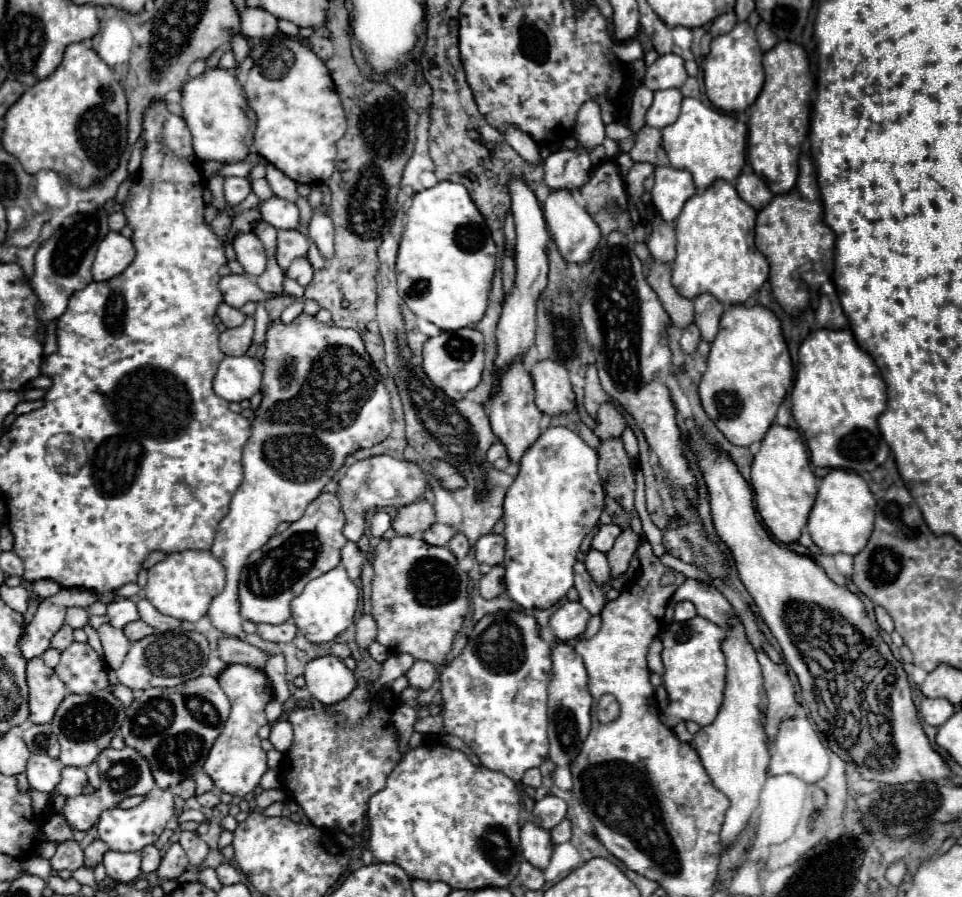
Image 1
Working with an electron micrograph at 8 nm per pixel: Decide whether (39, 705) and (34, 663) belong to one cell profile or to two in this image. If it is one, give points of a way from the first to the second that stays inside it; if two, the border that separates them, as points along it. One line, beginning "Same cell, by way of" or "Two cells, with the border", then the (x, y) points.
Same cell, by way of (35, 686)

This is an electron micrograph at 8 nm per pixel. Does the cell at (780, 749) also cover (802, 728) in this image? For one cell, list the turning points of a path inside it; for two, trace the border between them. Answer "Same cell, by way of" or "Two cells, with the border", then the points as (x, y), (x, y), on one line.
Same cell, by way of (794, 738)

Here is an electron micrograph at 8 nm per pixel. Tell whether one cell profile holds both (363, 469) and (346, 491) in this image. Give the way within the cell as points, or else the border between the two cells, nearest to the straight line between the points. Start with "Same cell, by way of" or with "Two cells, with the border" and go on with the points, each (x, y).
Same cell, by way of (357, 481)

